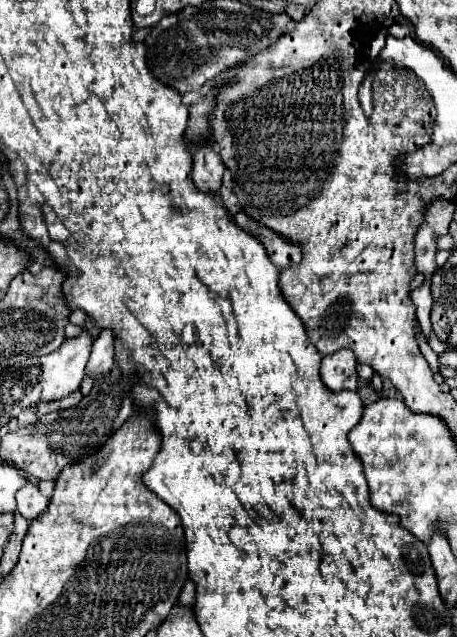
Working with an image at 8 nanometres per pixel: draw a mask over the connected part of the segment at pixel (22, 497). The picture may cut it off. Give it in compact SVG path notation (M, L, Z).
M27 483L17 491L17 511L27 519L37 519L49 505L49 499L37 489L37 485Z

